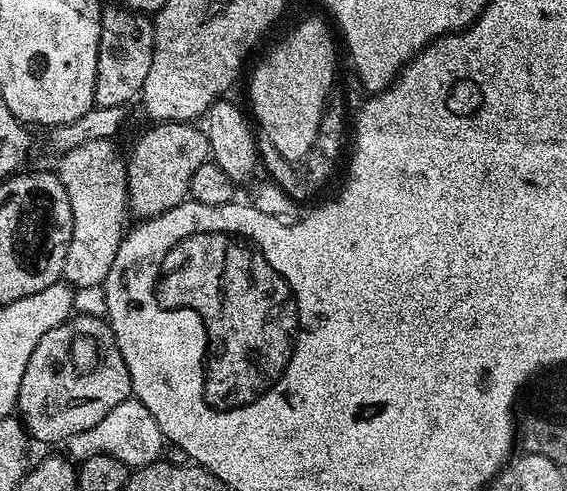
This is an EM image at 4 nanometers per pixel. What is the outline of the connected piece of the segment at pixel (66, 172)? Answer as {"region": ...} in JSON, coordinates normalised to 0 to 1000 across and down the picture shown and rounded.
{"region":[[[152,283],[148,293],[111,310],[99,338],[129,434],[129,489],[122,493],[109,556],[115,574],[134,589],[185,578],[222,462],[215,454],[228,411],[222,330],[205,316],[201,295],[192,283]]]}

